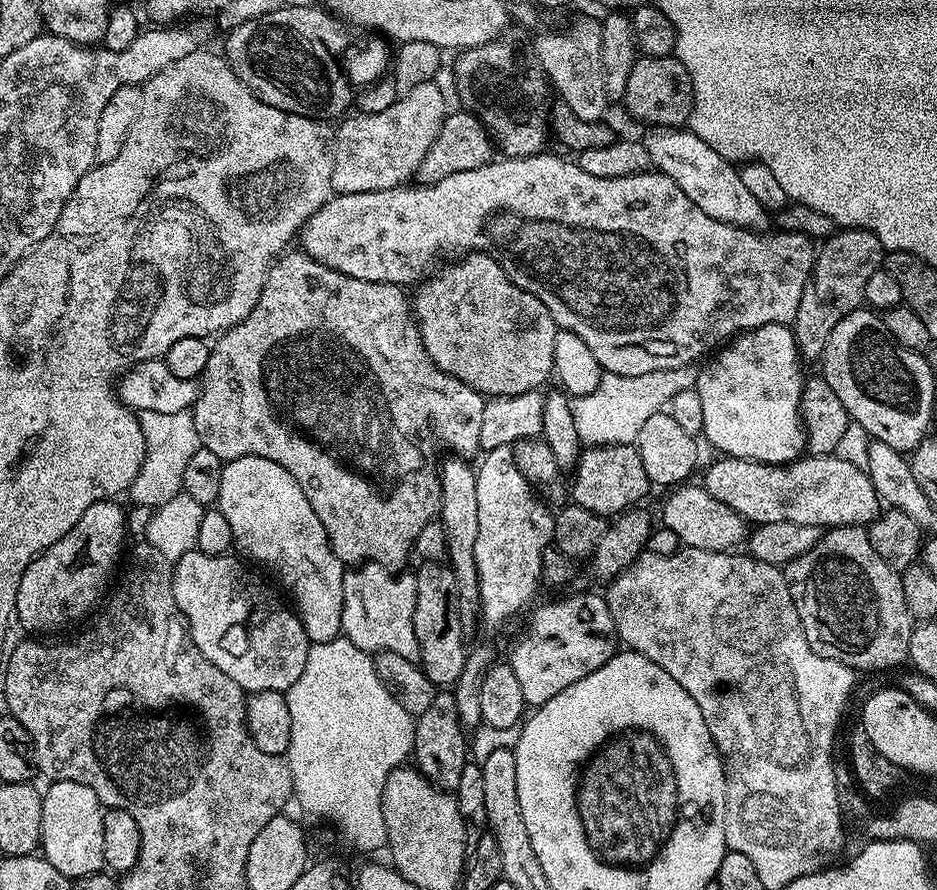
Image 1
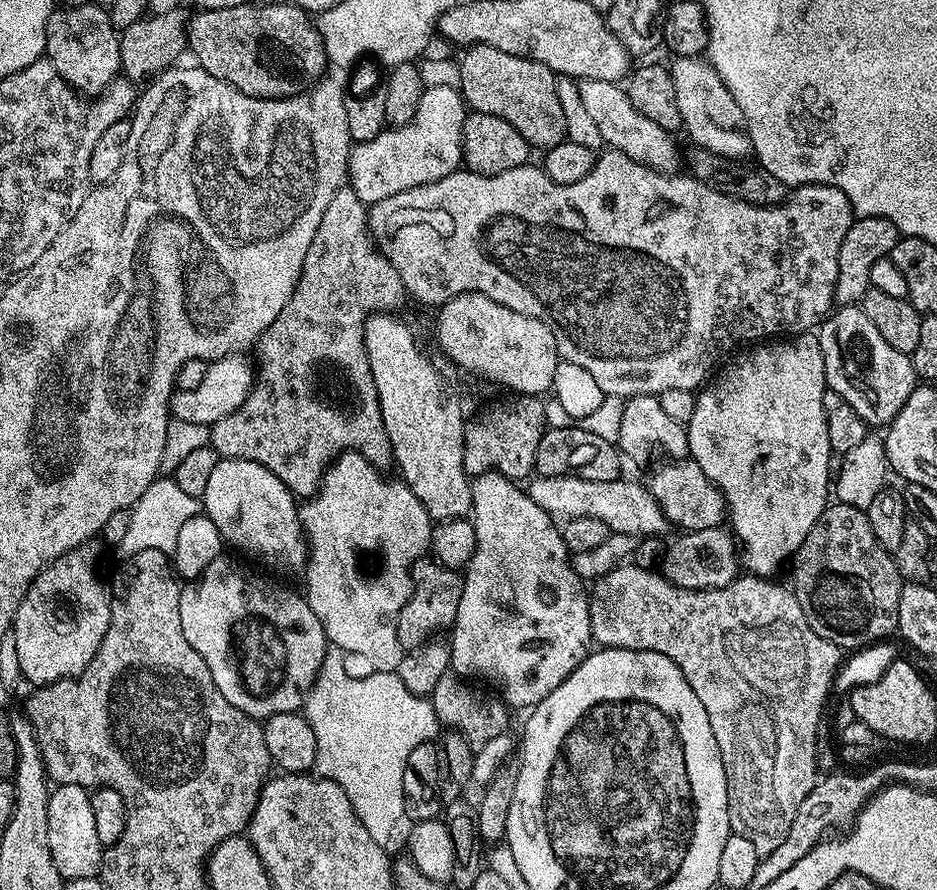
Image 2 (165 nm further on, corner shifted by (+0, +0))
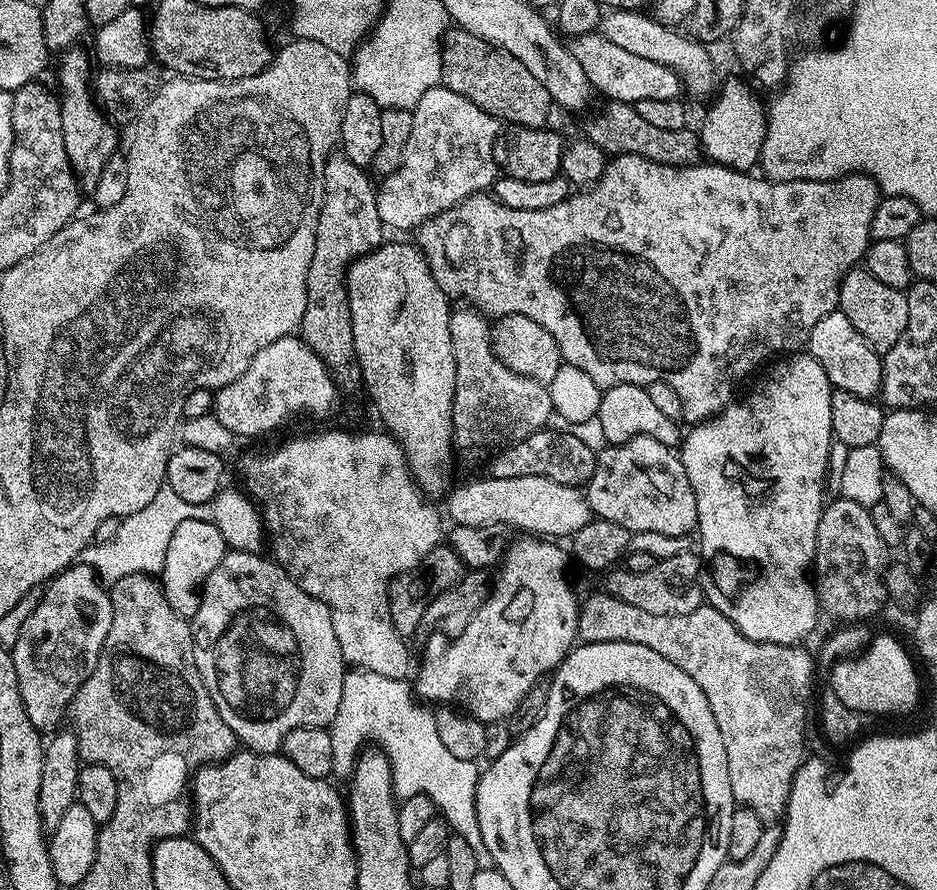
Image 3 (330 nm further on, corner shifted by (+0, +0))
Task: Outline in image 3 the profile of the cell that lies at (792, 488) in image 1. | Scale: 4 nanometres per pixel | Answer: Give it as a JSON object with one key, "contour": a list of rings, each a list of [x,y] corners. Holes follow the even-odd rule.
{"contour":[[[649,436],[630,438],[624,444],[608,446],[597,455],[594,474],[588,479],[586,495],[592,507],[593,517],[618,522],[628,532],[653,532],[687,537],[688,531],[696,528],[698,502],[694,490],[686,478],[679,455]]]}

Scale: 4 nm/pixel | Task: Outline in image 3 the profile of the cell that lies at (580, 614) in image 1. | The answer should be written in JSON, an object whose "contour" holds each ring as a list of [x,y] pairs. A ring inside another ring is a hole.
{"contour":[[[524,534],[520,538],[513,539],[505,550],[503,560],[495,569],[486,602],[482,602],[478,614],[470,618],[470,626],[454,637],[449,643],[452,645],[441,656],[426,661],[414,679],[414,691],[421,701],[433,700],[436,706],[455,706],[485,726],[507,721],[534,685],[555,673],[578,640],[580,604],[568,581],[569,553],[565,549],[564,553],[556,545],[559,543],[548,538],[533,534]]]}

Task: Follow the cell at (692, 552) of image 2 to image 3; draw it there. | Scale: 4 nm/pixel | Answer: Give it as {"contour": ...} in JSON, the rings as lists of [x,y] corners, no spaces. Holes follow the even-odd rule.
{"contour":[[[686,550],[682,554],[674,554],[674,558],[658,560],[654,566],[650,566],[650,570],[629,572],[623,566],[617,567],[603,577],[603,587],[611,596],[616,596],[622,602],[638,606],[638,610],[673,616],[690,614],[690,610],[698,610],[705,603],[700,576],[702,580],[701,557],[695,551]]]}

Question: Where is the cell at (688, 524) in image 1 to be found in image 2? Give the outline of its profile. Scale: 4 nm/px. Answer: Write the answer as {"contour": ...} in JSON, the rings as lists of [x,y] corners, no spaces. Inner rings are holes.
{"contour":[[[541,476],[535,477],[532,485],[527,485],[528,496],[542,506],[553,518],[598,518],[606,522],[609,532],[630,534],[634,537],[663,537],[670,528],[662,506],[654,494],[643,483],[621,478],[610,482],[590,482],[577,476]]]}

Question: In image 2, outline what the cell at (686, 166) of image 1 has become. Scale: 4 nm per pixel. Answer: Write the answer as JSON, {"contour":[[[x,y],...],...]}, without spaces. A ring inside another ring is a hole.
{"contour":[[[580,80],[579,86],[582,106],[586,106],[592,121],[598,125],[598,130],[609,149],[626,154],[634,158],[634,162],[642,162],[668,175],[673,175],[681,169],[682,148],[680,152],[679,146],[676,145],[677,137],[658,126],[658,122],[650,122],[646,114],[638,114],[638,110],[634,110],[634,102],[630,102],[627,91],[619,83]]]}

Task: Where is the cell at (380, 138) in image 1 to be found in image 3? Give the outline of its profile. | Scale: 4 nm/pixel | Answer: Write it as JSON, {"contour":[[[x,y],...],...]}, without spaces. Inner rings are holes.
{"contour":[[[443,86],[426,90],[426,94],[422,94],[422,98],[411,111],[414,118],[413,134],[406,145],[402,164],[398,170],[379,181],[376,194],[378,218],[382,218],[382,222],[389,229],[419,229],[427,220],[450,210],[455,204],[461,204],[466,198],[491,189],[498,179],[496,139],[500,136],[502,124],[495,116],[474,106],[470,98],[462,98],[462,94],[454,94],[454,90]]]}

